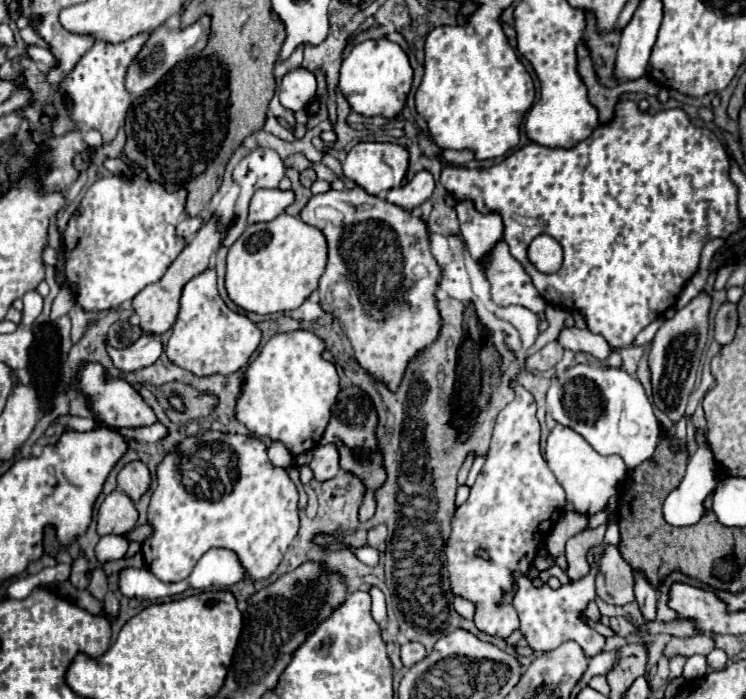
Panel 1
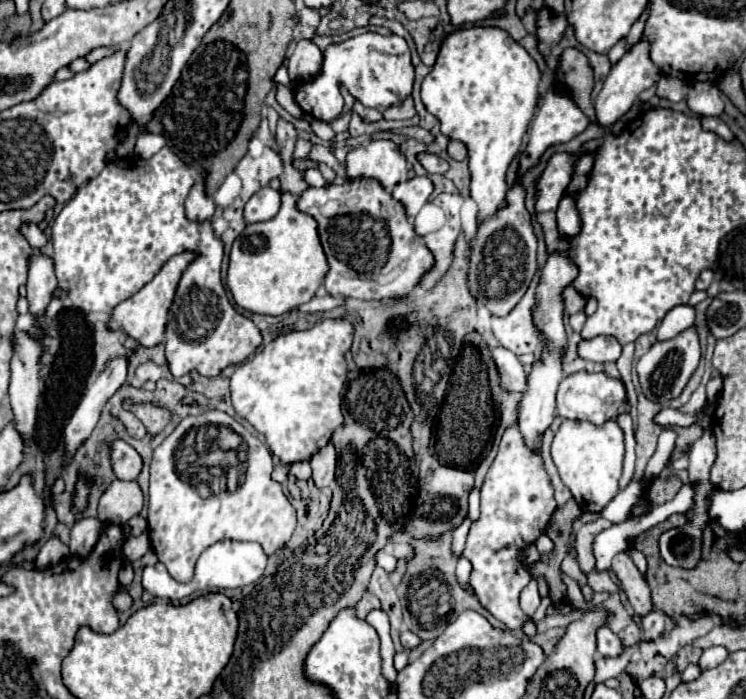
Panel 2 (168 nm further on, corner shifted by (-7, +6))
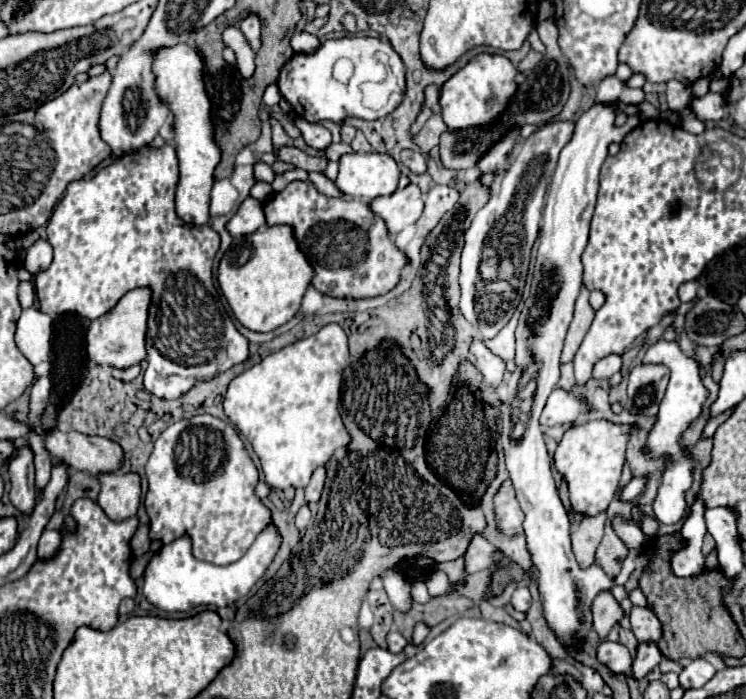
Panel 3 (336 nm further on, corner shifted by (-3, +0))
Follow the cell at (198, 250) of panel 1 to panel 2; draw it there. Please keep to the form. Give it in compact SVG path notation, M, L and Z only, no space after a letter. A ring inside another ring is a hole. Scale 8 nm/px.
M177 254L175 258L169 258L151 282L147 282L137 294L133 294L131 298L127 298L119 306L115 306L115 310L107 322L107 330L111 330L111 332L121 330L127 336L131 336L133 340L137 340L141 346L147 346L147 348L153 348L159 342L163 342L163 330L167 324L167 310L171 306L175 286L179 284L179 278L183 274L183 266L187 266L187 258L191 258L191 254Z

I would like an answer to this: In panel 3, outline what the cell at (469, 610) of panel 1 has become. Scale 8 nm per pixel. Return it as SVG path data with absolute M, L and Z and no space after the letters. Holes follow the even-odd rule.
M475 534L463 558L465 558L465 574L473 574L491 568L493 564L501 564L503 560L507 560L507 554L497 546L493 546L483 534Z

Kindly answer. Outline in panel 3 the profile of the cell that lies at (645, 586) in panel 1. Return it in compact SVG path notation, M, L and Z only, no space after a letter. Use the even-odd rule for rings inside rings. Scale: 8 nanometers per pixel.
M639 644L637 656L633 660L633 674L635 678L643 678L647 672L651 672L661 660L661 652L657 644Z

